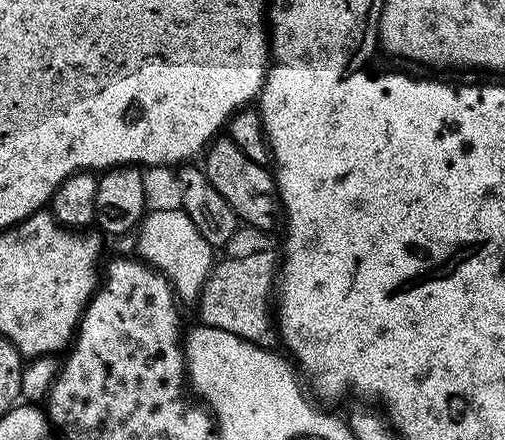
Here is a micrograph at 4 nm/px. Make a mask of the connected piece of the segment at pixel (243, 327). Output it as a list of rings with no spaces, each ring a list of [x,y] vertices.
[[[255,251],[239,257],[231,257],[212,268],[205,287],[196,301],[198,322],[228,331],[246,341],[267,345],[273,339],[271,300],[275,289],[279,266],[278,254],[271,251]]]

